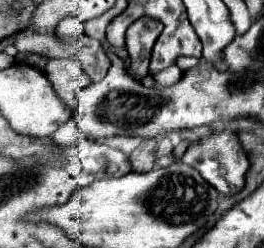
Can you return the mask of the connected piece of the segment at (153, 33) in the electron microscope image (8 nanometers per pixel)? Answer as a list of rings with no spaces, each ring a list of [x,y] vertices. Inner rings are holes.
[[[141,16],[137,18],[125,34],[125,46],[129,50],[131,56],[131,74],[135,80],[139,80],[141,76],[147,76],[149,72],[149,60],[151,60],[151,48],[155,44],[155,40],[159,38],[163,30],[163,24],[155,18],[149,16]]]

